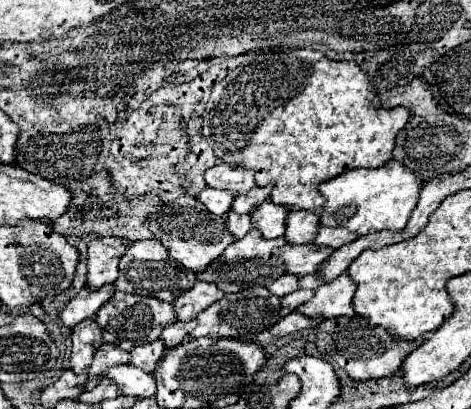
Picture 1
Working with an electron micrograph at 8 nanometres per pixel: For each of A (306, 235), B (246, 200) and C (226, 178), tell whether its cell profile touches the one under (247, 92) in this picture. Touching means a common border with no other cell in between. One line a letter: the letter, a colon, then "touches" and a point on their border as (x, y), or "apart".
A: touches (303, 210)
B: touches (266, 186)
C: touches (243, 168)

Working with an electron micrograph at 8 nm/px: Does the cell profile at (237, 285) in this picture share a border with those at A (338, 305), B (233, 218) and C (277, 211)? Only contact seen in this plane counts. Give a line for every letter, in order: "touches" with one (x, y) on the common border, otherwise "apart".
A: apart
B: touches (245, 235)
C: touches (266, 238)

